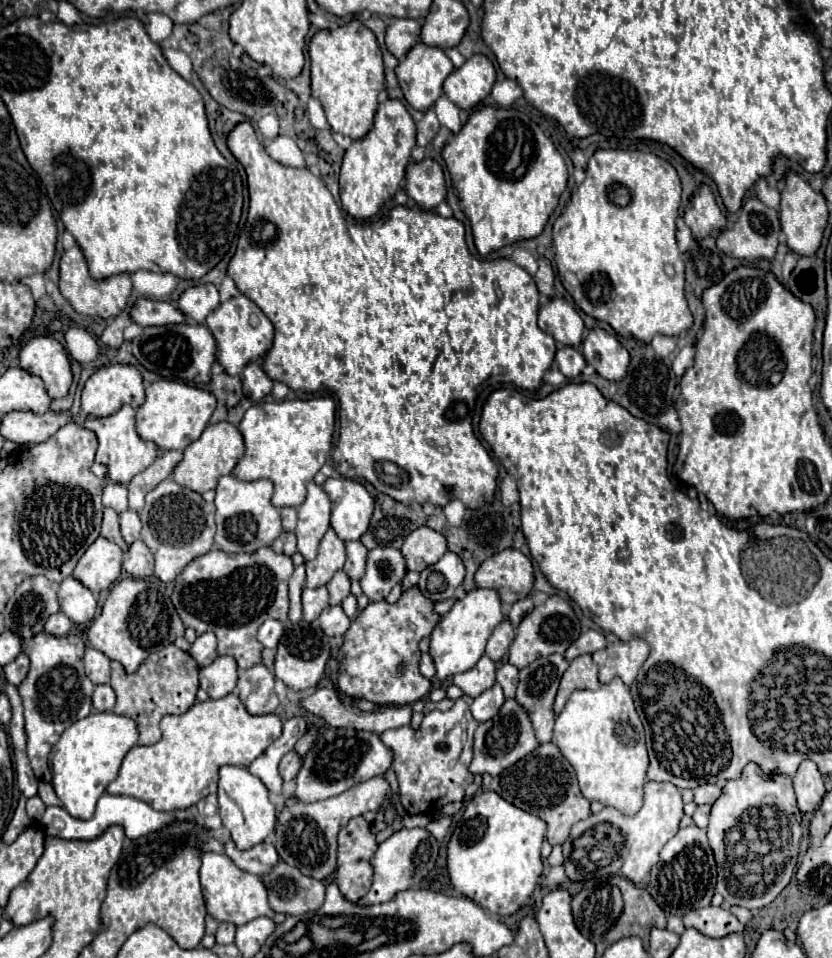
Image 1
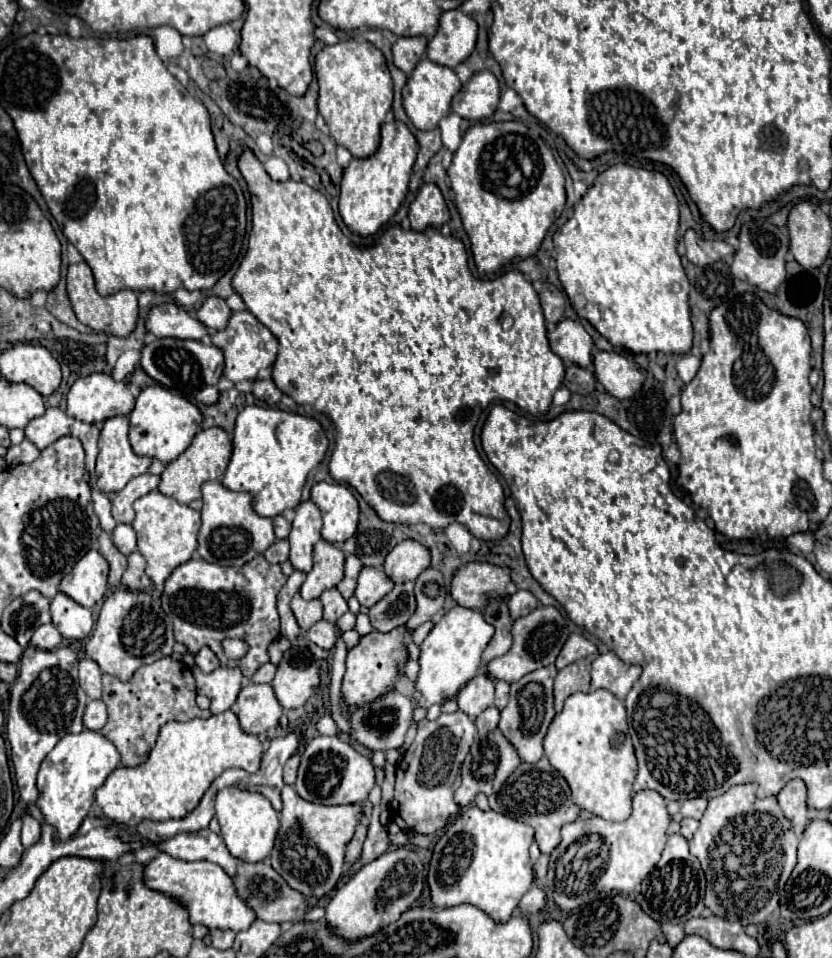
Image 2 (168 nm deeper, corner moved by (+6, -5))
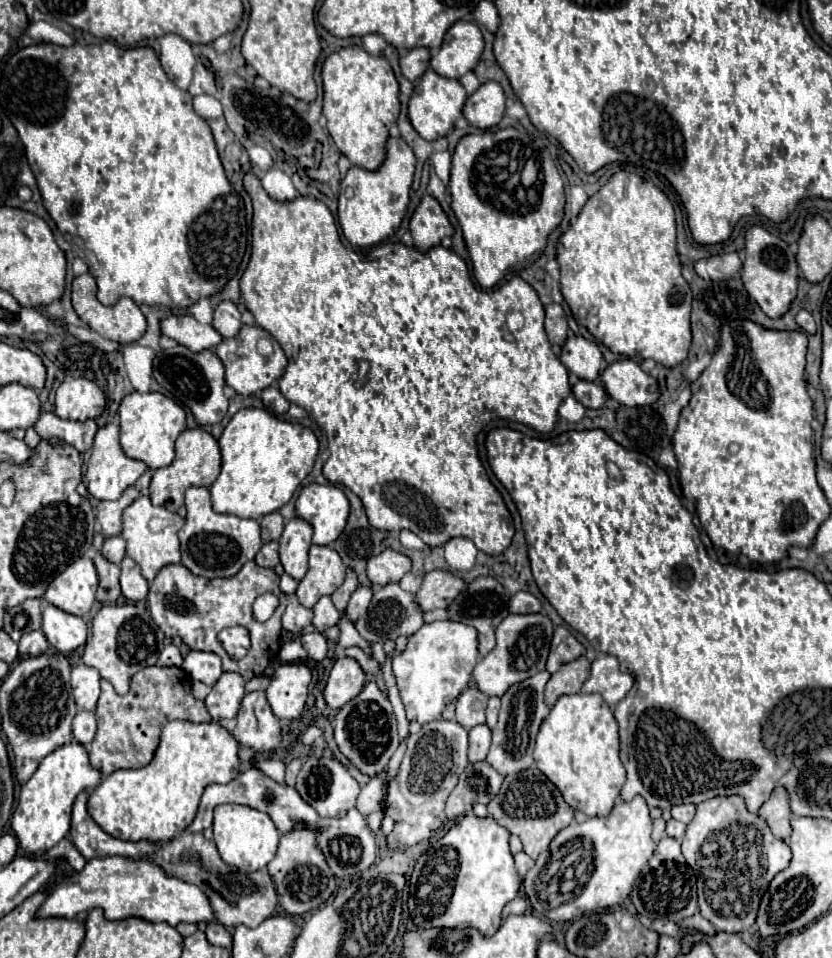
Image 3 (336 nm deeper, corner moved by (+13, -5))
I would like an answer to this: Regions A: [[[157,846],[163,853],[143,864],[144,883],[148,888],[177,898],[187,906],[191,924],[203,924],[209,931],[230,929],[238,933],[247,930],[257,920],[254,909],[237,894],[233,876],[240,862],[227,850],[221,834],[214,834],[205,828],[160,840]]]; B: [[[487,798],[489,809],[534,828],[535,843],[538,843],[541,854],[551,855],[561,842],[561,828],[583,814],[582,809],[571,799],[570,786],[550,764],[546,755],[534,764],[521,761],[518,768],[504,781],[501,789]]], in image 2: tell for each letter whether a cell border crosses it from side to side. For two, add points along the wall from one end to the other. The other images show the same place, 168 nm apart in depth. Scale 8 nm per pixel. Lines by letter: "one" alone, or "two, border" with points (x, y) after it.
A: two, border (163, 853), (167, 852), (171, 856), (179, 857), (183, 860), (213, 861), (232, 877)
B: one

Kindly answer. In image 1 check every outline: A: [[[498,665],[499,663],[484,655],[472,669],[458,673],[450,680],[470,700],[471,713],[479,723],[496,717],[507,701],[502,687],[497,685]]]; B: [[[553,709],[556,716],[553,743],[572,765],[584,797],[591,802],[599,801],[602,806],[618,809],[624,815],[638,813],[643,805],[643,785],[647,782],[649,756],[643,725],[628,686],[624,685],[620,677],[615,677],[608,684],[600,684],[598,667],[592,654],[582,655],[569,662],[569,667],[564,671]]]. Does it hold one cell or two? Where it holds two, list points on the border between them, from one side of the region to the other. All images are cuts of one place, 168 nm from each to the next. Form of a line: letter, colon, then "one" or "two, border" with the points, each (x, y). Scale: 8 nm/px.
A: two, border (496, 684), (483, 691), (470, 700)
B: two, border (601, 684), (595, 689), (577, 689), (565, 701), (557, 716)

